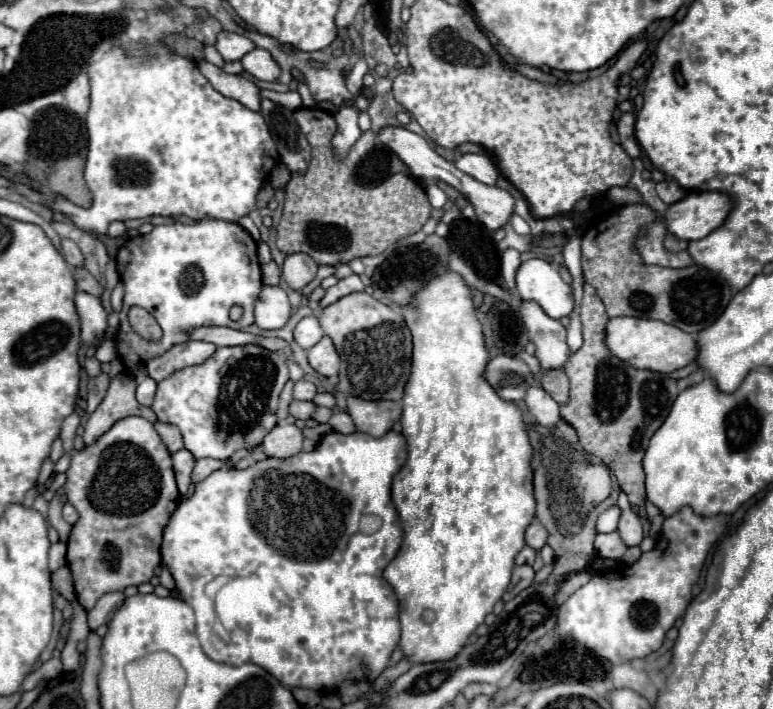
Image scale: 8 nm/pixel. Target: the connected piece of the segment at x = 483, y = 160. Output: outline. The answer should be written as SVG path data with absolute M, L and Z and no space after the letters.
M473 153L463 155L461 159L455 161L455 167L485 185L497 185L497 179L501 175L487 155L473 155Z

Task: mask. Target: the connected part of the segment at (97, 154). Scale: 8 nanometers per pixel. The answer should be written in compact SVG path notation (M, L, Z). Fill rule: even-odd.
M165 45L151 47L151 59L131 59L113 47L103 59L89 63L91 107L87 113L89 155L85 181L93 193L93 205L79 209L67 201L55 201L51 209L67 215L75 227L89 233L107 233L111 221L145 219L153 215L219 219L237 223L255 209L255 197L271 169L279 163L279 151L261 113L217 93L199 73L197 65L173 55Z

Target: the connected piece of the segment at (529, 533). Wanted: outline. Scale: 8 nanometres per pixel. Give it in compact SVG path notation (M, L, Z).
M533 521L529 527L527 527L527 531L525 531L525 543L529 545L529 547L533 547L535 551L539 551L545 543L547 543L547 529L539 523L539 521Z

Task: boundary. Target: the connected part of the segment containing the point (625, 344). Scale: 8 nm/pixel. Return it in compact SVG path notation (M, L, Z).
M615 317L609 319L605 327L605 345L607 349L627 365L635 369L647 369L655 373L671 373L677 371L697 357L695 337L671 327L667 323L651 321L651 319L635 319L635 317Z

